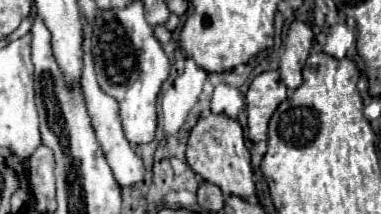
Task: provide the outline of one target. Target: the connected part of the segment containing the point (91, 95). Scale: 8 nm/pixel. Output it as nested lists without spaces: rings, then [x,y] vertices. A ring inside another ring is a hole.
[[[85,23],[85,43],[83,43],[83,47],[85,47],[85,67],[83,67],[81,85],[83,85],[87,111],[89,111],[89,117],[91,117],[91,127],[95,129],[101,151],[103,151],[103,155],[105,155],[117,183],[121,187],[133,187],[133,185],[137,185],[137,183],[141,183],[145,179],[145,167],[143,167],[141,157],[137,157],[137,153],[133,151],[133,147],[125,139],[125,133],[123,133],[123,127],[121,127],[121,121],[119,121],[119,103],[113,97],[107,97],[97,85],[95,69],[93,69],[93,61],[91,61],[91,51],[89,51],[89,33],[91,33],[91,29]]]

